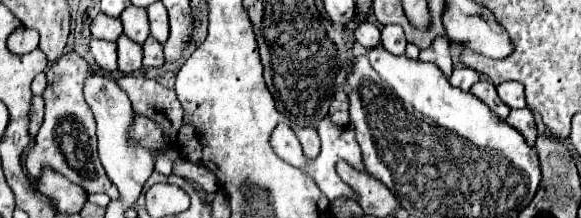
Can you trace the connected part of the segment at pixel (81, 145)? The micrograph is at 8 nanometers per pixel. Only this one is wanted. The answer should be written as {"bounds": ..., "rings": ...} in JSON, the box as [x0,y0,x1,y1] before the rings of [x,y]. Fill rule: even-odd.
{"bounds":[25,52,117,200],"rings":[[[69,52],[67,60],[59,58],[47,70],[47,88],[43,92],[45,122],[27,150],[25,170],[27,170],[29,178],[37,178],[43,166],[51,166],[53,170],[57,170],[65,178],[69,178],[73,184],[79,184],[81,188],[85,188],[89,194],[105,192],[111,196],[111,200],[115,200],[117,188],[107,178],[107,174],[97,158],[95,118],[83,98],[83,84],[91,74],[93,72],[91,72],[89,64],[75,52]]]}

